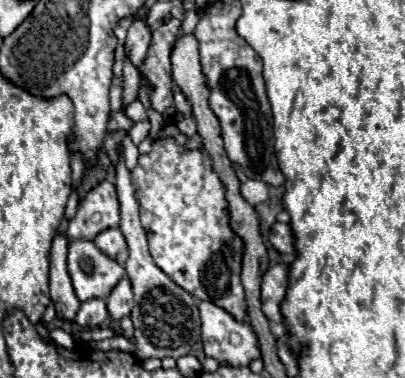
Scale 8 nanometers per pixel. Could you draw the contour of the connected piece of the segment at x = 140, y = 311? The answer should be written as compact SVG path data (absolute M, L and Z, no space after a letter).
M120 154L118 162L116 162L116 192L118 192L118 200L120 200L120 230L128 242L130 248L130 256L126 260L126 274L132 282L132 290L134 290L134 300L138 302L138 306L132 308L132 322L134 322L134 340L136 340L136 348L138 348L138 358L180 358L184 354L188 354L192 350L192 346L200 340L200 300L196 296L192 296L190 292L186 292L184 288L176 286L152 260L150 252L148 252L148 242L146 242L146 234L144 228L140 224L140 216L138 216L138 198L136 198L136 186L132 182L130 170L126 168L124 156Z

